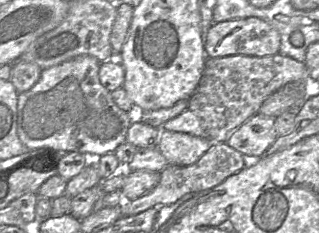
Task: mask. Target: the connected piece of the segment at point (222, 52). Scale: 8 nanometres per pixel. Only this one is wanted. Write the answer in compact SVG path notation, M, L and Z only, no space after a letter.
M257 17L214 23L205 38L208 57L247 55L264 57L280 51L279 32Z

